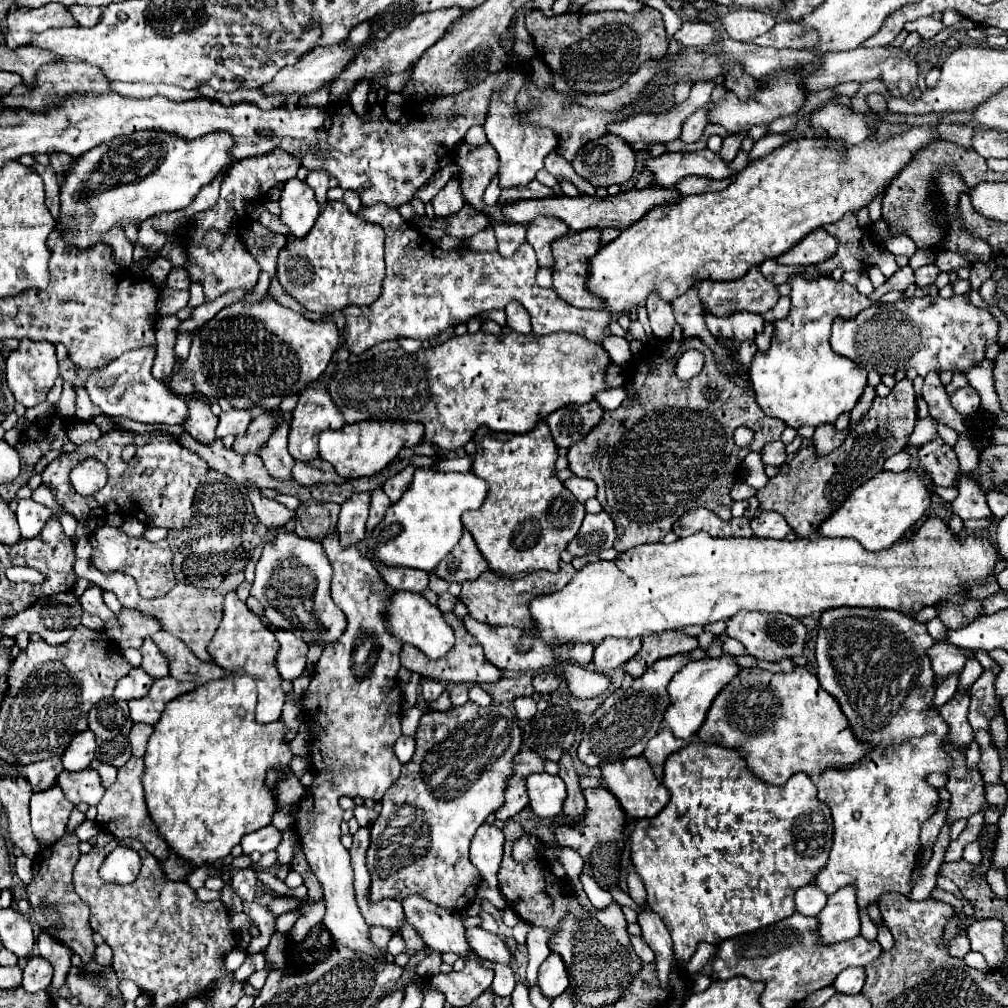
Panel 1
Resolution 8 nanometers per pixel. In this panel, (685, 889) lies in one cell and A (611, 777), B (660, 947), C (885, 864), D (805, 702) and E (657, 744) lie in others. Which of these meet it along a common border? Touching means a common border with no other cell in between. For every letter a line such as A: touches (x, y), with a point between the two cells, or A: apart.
A: touches (662, 808)
B: touches (665, 926)
C: touches (832, 830)
D: touches (749, 769)
E: touches (666, 760)

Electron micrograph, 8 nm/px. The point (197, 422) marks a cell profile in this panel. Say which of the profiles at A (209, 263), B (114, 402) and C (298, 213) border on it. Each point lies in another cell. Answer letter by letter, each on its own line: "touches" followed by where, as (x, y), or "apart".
A: apart
B: touches (187, 411)
C: apart

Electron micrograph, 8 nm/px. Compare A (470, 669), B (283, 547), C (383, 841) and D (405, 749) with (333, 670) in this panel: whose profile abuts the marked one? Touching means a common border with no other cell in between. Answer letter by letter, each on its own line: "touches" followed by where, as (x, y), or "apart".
A: touches (399, 655)
B: touches (331, 595)
C: touches (393, 783)
D: touches (394, 752)

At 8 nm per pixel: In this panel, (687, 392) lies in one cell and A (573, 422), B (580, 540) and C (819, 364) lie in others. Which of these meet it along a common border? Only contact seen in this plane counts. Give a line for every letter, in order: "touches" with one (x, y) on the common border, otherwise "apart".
A: touches (589, 431)
B: touches (614, 525)
C: touches (762, 410)

